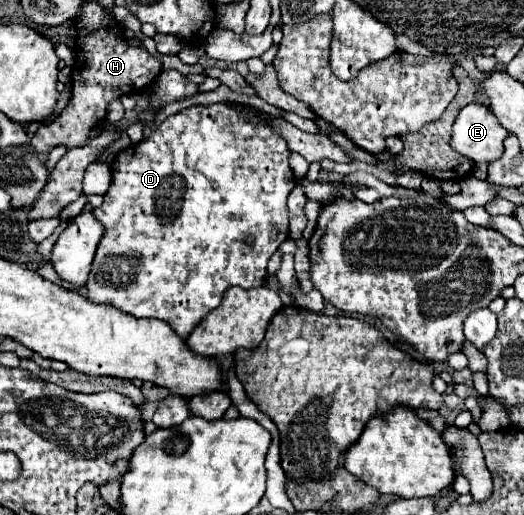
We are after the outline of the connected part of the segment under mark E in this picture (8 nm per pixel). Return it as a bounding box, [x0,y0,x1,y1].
[451,103,507,165]

